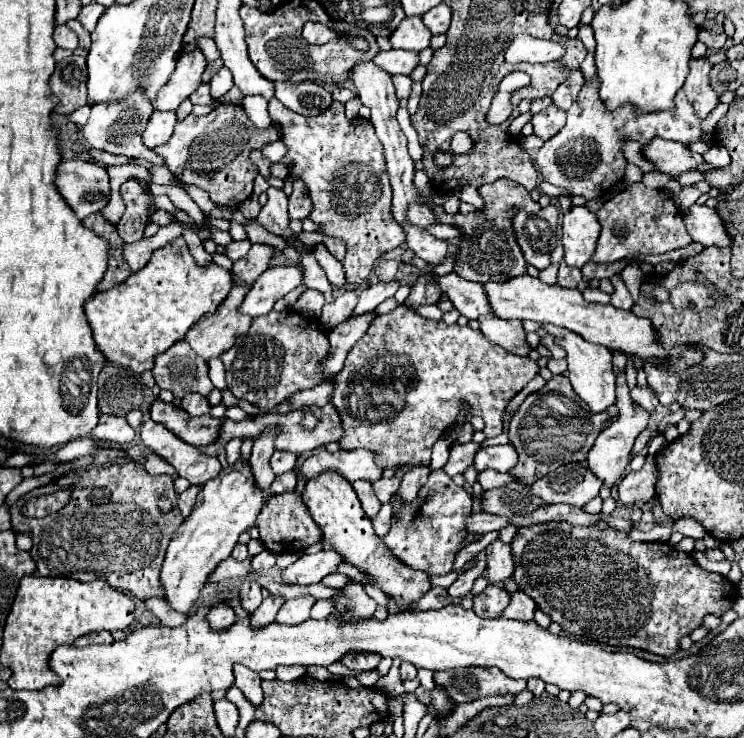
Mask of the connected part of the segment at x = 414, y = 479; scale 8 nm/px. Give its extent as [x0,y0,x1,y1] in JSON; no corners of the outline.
[394,467,430,503]

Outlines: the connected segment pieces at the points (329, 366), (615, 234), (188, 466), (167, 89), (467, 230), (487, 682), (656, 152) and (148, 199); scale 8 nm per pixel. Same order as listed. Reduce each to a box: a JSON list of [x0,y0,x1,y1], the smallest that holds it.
[[322,313,376,377],[592,183,692,263],[140,421,222,485],[156,49,206,111],[434,179,540,281],[434,667,526,703],[644,139,704,175],[116,179,156,243]]

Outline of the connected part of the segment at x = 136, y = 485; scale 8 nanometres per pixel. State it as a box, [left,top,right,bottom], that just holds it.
[12,463,182,599]

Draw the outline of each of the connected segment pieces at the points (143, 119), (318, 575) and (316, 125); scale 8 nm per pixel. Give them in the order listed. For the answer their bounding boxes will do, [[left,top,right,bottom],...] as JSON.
[[82,89,164,165],[282,551,344,585],[268,97,404,285]]

